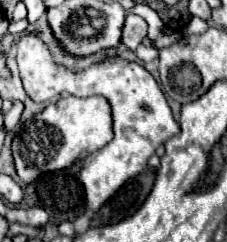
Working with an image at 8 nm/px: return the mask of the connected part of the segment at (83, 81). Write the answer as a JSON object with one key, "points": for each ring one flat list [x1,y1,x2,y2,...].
{"points":[[20,37,16,49,20,79,32,101,40,103,58,93,70,93,78,97,104,95,112,105,114,139,96,155,92,155,80,171,80,183,84,185,88,209,98,211,130,177,146,169,148,157,156,151,158,145,180,133,180,125,174,121,164,93,160,91,154,77,142,65,124,61,122,57,108,57,100,65,94,65,82,73,72,73,52,63,50,53,38,37]]}

